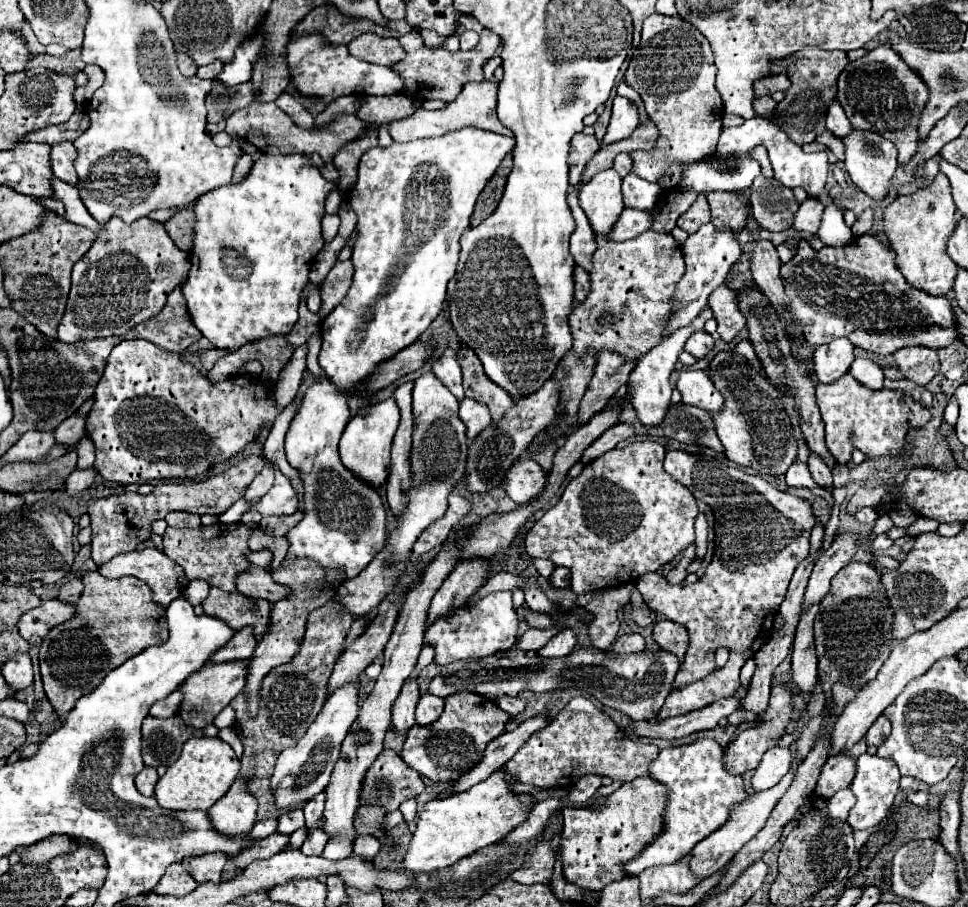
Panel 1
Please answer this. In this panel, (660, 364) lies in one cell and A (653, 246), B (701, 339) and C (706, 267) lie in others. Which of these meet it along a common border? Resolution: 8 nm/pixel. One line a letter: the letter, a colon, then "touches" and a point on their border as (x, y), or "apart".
A: touches (650, 350)
B: touches (690, 336)
C: touches (688, 324)

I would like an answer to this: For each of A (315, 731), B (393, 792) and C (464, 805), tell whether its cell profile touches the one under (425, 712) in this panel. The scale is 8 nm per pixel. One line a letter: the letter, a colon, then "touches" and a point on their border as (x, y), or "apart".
A: apart
B: apart
C: apart

